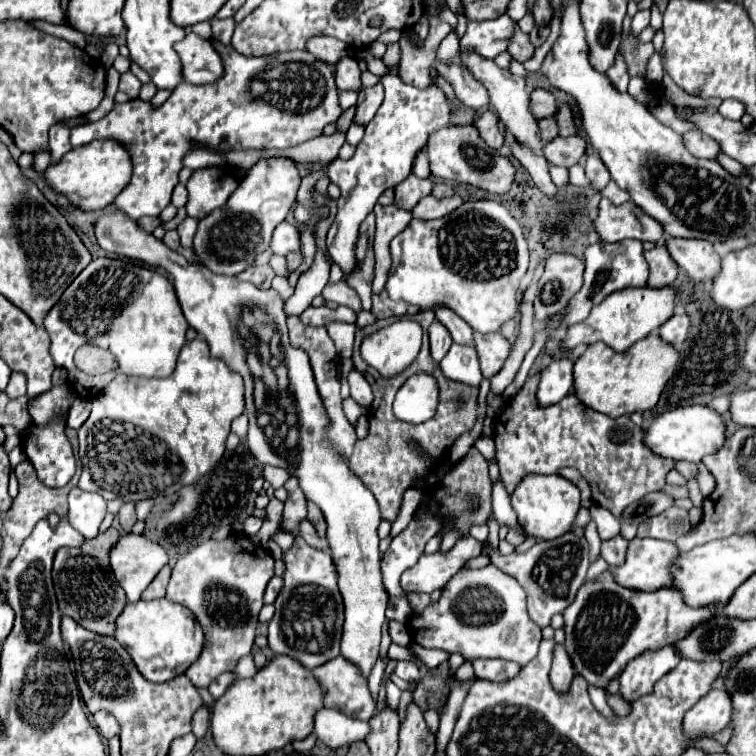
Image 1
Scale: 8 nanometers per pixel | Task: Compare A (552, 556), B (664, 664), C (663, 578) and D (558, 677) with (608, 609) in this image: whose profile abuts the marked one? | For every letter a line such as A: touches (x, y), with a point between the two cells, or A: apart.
A: touches (574, 597)
B: touches (644, 653)
C: touches (634, 589)
D: touches (568, 655)

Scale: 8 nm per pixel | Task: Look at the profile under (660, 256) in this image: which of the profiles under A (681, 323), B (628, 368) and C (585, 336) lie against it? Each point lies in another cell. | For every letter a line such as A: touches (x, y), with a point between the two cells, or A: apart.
A: apart
B: apart
C: touches (659, 287)

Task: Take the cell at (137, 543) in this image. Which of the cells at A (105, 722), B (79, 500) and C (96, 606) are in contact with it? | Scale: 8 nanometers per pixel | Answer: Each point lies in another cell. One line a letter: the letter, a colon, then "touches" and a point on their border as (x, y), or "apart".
A: apart
B: apart
C: touches (113, 572)

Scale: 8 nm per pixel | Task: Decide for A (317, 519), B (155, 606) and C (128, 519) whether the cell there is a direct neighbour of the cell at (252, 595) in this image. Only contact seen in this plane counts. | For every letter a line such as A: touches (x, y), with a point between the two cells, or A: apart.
A: apart
B: touches (197, 621)
C: apart

